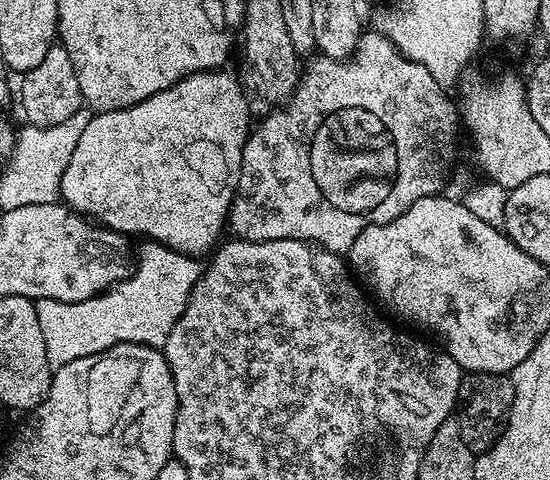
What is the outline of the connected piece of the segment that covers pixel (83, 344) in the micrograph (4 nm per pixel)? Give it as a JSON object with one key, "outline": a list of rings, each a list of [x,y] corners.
{"outline":[[[149,240],[144,244],[146,246],[141,250],[141,267],[138,270],[136,267],[129,277],[106,290],[104,294],[78,302],[36,299],[39,328],[43,332],[43,344],[47,344],[47,360],[50,366],[56,368],[71,364],[71,360],[79,360],[83,356],[102,354],[107,348],[120,342],[141,342],[145,346],[164,347],[167,336],[171,336],[171,328],[175,328],[179,316],[183,316],[191,292],[201,279],[203,266],[202,263],[197,263],[200,261],[194,255],[180,254],[178,250],[172,250],[161,242]]]}

